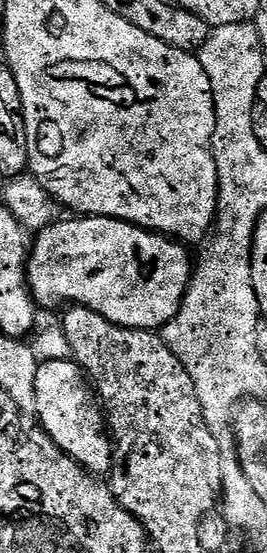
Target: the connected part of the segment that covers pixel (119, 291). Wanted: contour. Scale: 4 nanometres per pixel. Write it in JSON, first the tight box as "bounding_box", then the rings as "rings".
{"bounding_box":[27,216,191,331],"rings":[[[78,216],[77,221],[54,220],[49,225],[36,234],[37,242],[32,242],[31,252],[27,257],[27,288],[36,304],[49,305],[52,301],[69,301],[74,306],[90,309],[98,313],[100,317],[106,317],[113,325],[121,325],[125,329],[148,329],[150,331],[160,330],[177,312],[181,306],[181,300],[185,297],[185,291],[189,288],[189,278],[191,276],[191,261],[189,265],[190,250],[182,242],[170,239],[159,233],[151,233],[148,229],[140,229],[137,225],[132,225],[126,221],[116,221],[110,217],[87,217]]]}

